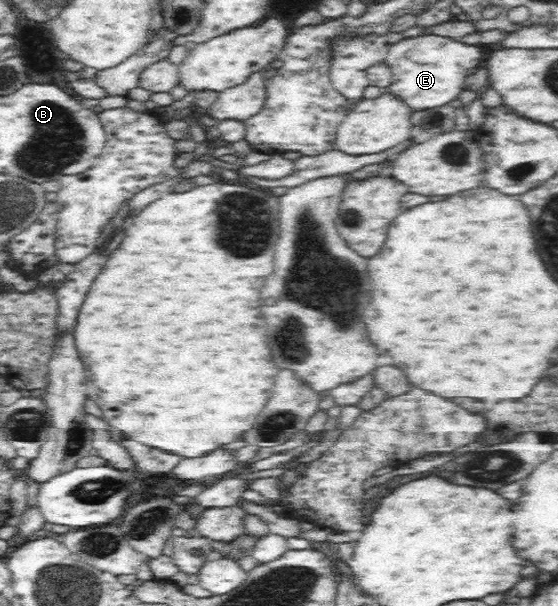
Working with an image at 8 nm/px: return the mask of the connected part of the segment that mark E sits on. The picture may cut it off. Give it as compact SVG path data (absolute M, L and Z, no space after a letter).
M435 34L405 38L393 45L384 62L393 75L387 94L402 101L410 111L443 107L458 100L469 71L478 67L483 51L476 46Z

